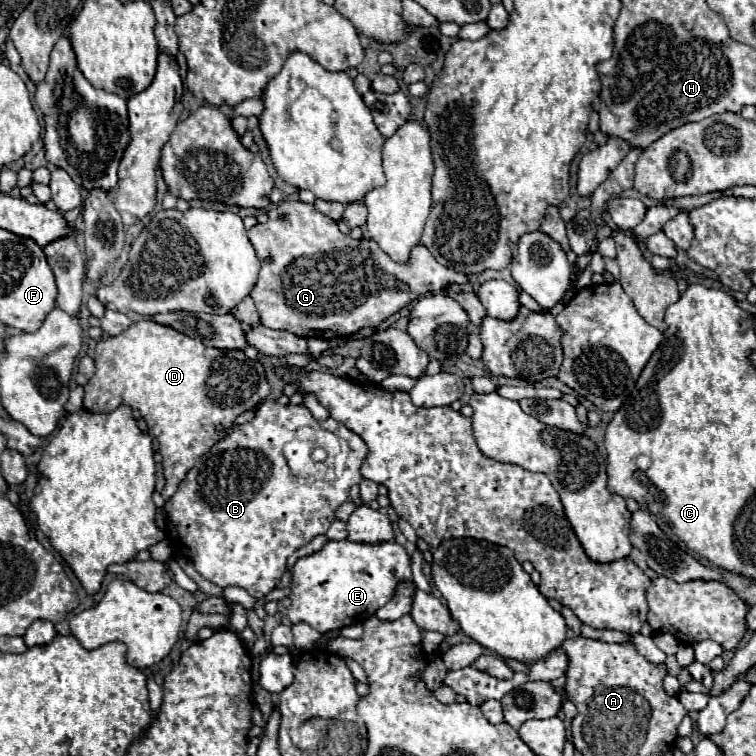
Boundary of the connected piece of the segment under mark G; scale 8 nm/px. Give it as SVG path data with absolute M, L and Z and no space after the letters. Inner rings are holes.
M282 201L278 207L268 211L266 223L258 223L248 231L248 237L262 265L258 283L250 291L260 315L260 323L270 329L288 331L300 337L348 337L362 327L374 327L392 317L420 295L440 293L454 283L468 283L468 275L440 265L424 245L416 245L412 249L410 263L400 265L392 261L372 239L350 239L348 235L340 233L336 221L318 213L314 205L302 201Z

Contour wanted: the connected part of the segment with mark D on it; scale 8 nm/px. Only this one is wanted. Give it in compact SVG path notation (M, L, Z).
M140 319L132 323L124 333L102 339L94 353L96 375L84 387L84 409L92 413L112 413L120 405L138 409L142 419L148 423L148 431L158 439L162 453L162 467L166 485L162 497L168 501L178 483L196 465L196 461L224 437L226 429L234 427L234 421L246 409L258 407L270 393L264 367L258 359L248 359L240 349L214 349L206 347L200 339L186 337L172 327Z

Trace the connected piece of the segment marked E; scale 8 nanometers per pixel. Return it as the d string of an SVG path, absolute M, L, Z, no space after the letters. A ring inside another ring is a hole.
M328 541L318 553L298 559L292 573L292 605L288 617L292 623L304 621L312 625L322 635L346 625L364 623L392 599L398 581L412 579L410 557L396 541L376 545Z

